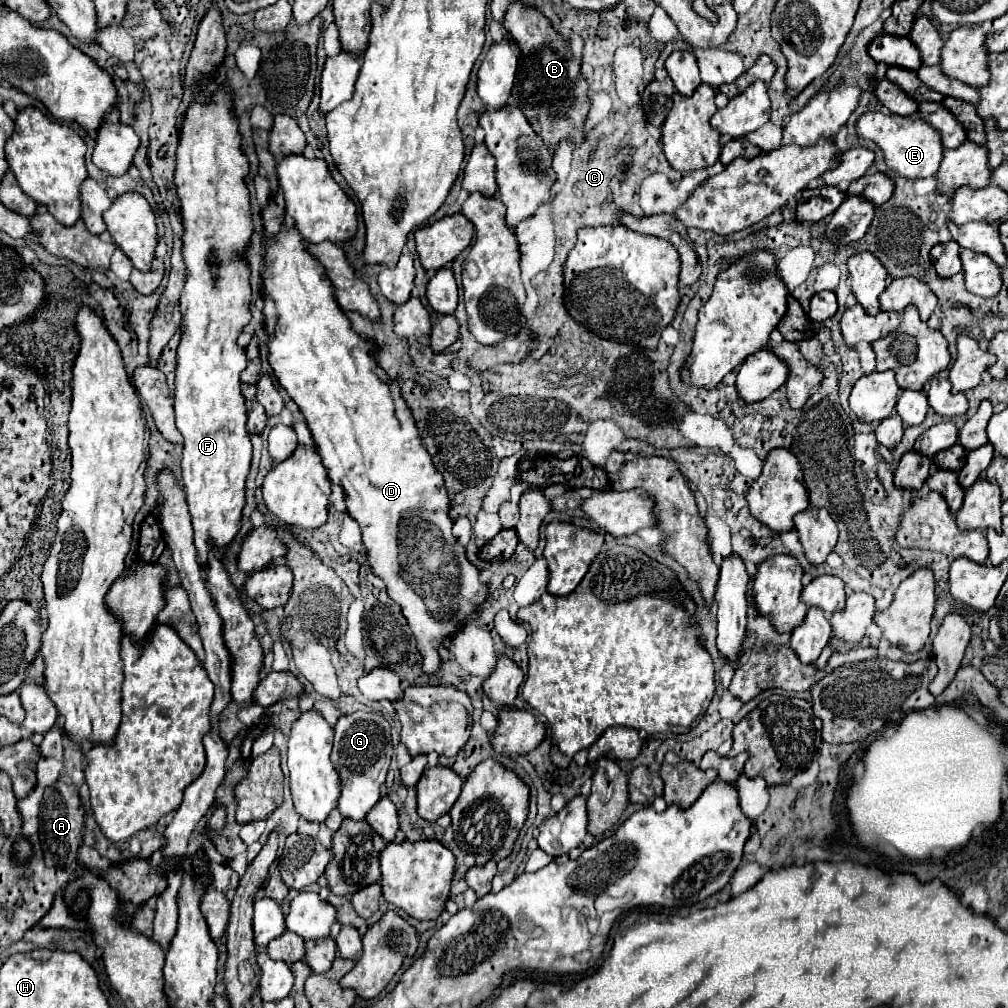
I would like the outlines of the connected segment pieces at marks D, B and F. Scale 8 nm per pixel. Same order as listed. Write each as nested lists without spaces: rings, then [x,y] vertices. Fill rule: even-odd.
[[[282,223],[282,229],[272,241],[264,239],[264,265],[262,327],[268,333],[268,363],[274,369],[278,383],[302,411],[314,437],[316,451],[328,469],[330,481],[344,489],[346,511],[360,525],[368,563],[386,583],[388,597],[402,607],[422,655],[422,671],[432,675],[438,671],[442,661],[438,649],[482,607],[488,591],[488,587],[478,579],[478,567],[466,559],[464,547],[460,545],[458,549],[458,541],[452,535],[452,519],[448,515],[450,499],[444,477],[436,471],[426,447],[422,445],[412,413],[406,417],[402,429],[388,381],[380,377],[382,367],[372,355],[372,345],[352,329],[350,319],[336,301],[334,287],[324,265],[308,253],[308,247],[296,227],[286,227]]]
[[[522,3],[508,7],[504,27],[520,47],[520,67],[516,71],[512,101],[522,109],[552,155],[562,141],[580,147],[586,139],[586,115],[590,111],[588,83],[580,77],[582,45],[564,41],[540,11],[524,7]]]
[[[212,7],[212,9],[210,9],[210,11],[208,11],[208,13],[206,13],[206,17],[204,17],[204,19],[202,19],[202,23],[200,23],[200,27],[198,27],[198,37],[196,37],[196,41],[194,41],[194,49],[192,49],[192,55],[190,55],[190,61],[188,61],[188,65],[186,65],[186,79],[184,79],[184,91],[192,91],[192,95],[194,95],[194,97],[192,97],[192,101],[190,101],[190,105],[192,105],[192,107],[190,107],[190,109],[186,109],[186,111],[188,111],[188,113],[186,113],[186,119],[184,119],[184,121],[182,121],[182,123],[184,123],[184,127],[182,127],[182,137],[180,137],[180,143],[178,143],[178,153],[176,153],[176,157],[178,157],[178,159],[176,159],[176,187],[178,187],[178,197],[180,197],[180,201],[182,201],[182,219],[184,219],[184,249],[182,249],[182,253],[184,253],[184,261],[186,261],[186,273],[188,273],[188,279],[186,279],[186,285],[184,285],[184,291],[182,291],[182,303],[180,303],[180,311],[182,311],[182,325],[180,325],[180,329],[182,329],[182,339],[180,339],[180,347],[178,347],[178,367],[176,367],[176,381],[174,381],[174,385],[176,385],[176,393],[174,393],[174,397],[176,397],[176,403],[174,403],[174,409],[176,409],[176,427],[178,427],[178,431],[180,431],[180,433],[182,433],[182,437],[184,437],[184,451],[182,451],[182,483],[184,483],[184,489],[186,489],[186,503],[188,503],[188,509],[190,509],[190,515],[192,515],[192,527],[194,527],[194,545],[196,545],[196,551],[198,551],[198,563],[200,563],[200,565],[202,565],[202,569],[206,569],[206,561],[208,561],[208,553],[210,553],[210,551],[212,551],[212,549],[218,549],[218,551],[220,551],[220,553],[224,553],[224,551],[226,551],[226,547],[228,547],[228,545],[230,545],[230,543],[232,543],[232,541],[234,541],[234,537],[236,537],[236,535],[238,535],[238,531],[240,531],[240,527],[242,527],[242,509],[244,509],[244,481],[246,481],[246,477],[248,477],[248,471],[250,471],[250,461],[252,461],[252,443],[250,443],[250,437],[248,437],[248,431],[246,431],[246,405],[244,405],[244,397],[242,397],[242,393],[240,393],[240,371],[242,371],[242,369],[244,369],[244,365],[246,365],[246,351],[244,351],[244,349],[242,349],[242,347],[238,347],[238,345],[236,345],[236,339],[238,339],[238,335],[240,335],[240,333],[242,333],[242,327],[244,327],[244,325],[246,325],[246,323],[248,323],[248,319],[250,319],[250,311],[248,311],[248,301],[250,301],[250,271],[248,271],[248,265],[246,265],[246,261],[242,261],[242,257],[240,257],[240,255],[242,255],[242,251],[244,251],[244,249],[246,249],[246,247],[248,247],[248,239],[250,239],[250,235],[252,235],[252,219],[250,219],[250,199],[248,199],[248,189],[246,189],[246,183],[244,183],[244,177],[246,177],[246,175],[248,175],[248,159],[246,159],[246,157],[244,157],[244,153],[242,153],[242,151],[240,151],[240,133],[238,133],[238,121],[236,121],[236,119],[234,119],[234,115],[232,115],[232,111],[230,111],[230,105],[232,105],[232,95],[228,95],[228,91],[226,91],[226,89],[224,89],[224,87],[220,87],[220,89],[218,89],[218,85],[216,85],[216,77],[218,77],[218,71],[220,71],[220,65],[222,65],[222,61],[224,61],[224,49],[226,49],[226,37],[224,37],[224,29],[222,29],[222,15],[220,15],[220,11],[218,11],[218,9],[216,9],[216,7]],[[212,253],[214,253],[214,255],[216,255],[216,259],[218,259],[218,263],[220,263],[220,269],[218,269],[218,265],[216,265],[216,261],[214,261],[214,259],[208,259],[208,257],[210,257],[210,255],[212,255]]]

